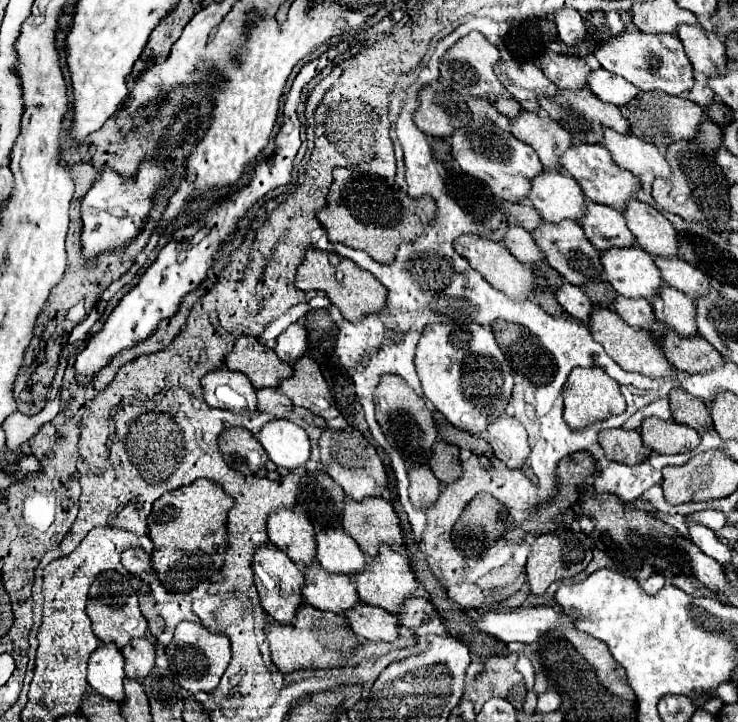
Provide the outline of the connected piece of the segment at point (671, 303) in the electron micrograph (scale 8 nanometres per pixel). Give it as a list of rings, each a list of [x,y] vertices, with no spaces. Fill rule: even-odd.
[[[665,286],[659,296],[651,302],[653,312],[659,322],[667,324],[671,330],[675,330],[683,338],[695,338],[697,336],[697,306],[689,296],[683,292],[675,292],[675,288]]]

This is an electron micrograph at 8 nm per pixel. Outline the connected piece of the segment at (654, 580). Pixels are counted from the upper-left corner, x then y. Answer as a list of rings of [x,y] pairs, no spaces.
[[[653,574],[653,576],[643,584],[643,590],[645,590],[647,594],[655,596],[655,594],[659,594],[659,590],[663,588],[663,584],[665,584],[665,576],[657,576],[657,574]]]

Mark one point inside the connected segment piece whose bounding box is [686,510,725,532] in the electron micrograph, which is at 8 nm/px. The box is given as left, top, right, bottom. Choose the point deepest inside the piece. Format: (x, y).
(712, 519)

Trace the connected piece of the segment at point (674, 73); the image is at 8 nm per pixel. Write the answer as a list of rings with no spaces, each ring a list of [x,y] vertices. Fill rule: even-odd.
[[[621,32],[617,38],[609,40],[607,44],[599,46],[595,50],[595,56],[599,64],[617,74],[623,76],[627,82],[637,86],[643,92],[653,92],[661,90],[671,96],[679,96],[681,92],[687,92],[693,88],[695,76],[693,76],[693,66],[689,58],[685,56],[685,48],[677,36],[649,36],[645,32],[639,34],[629,34]]]

